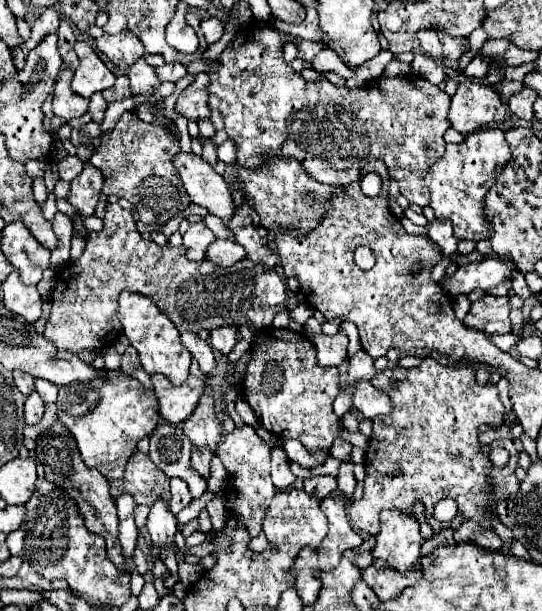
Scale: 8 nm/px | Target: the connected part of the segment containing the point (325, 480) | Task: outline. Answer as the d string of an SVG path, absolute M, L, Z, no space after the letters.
M309 477L305 479L305 493L307 495L313 495L315 499L325 499L327 495L331 495L333 491L337 491L337 479L335 477Z

